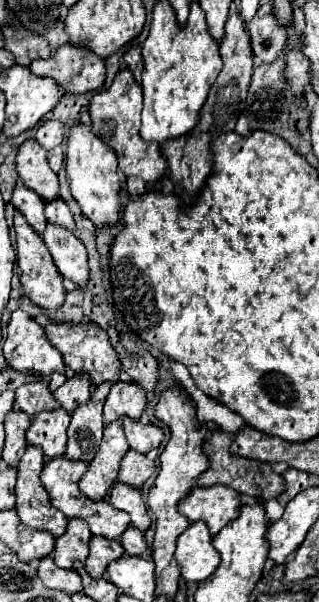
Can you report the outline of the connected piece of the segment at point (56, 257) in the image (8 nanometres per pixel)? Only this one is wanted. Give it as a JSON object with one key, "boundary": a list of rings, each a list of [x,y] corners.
{"boundary":[[[47,224],[43,232],[45,246],[49,248],[53,262],[59,274],[65,280],[71,280],[75,286],[85,288],[89,282],[89,266],[87,266],[87,250],[73,232],[67,232],[61,226]]]}

